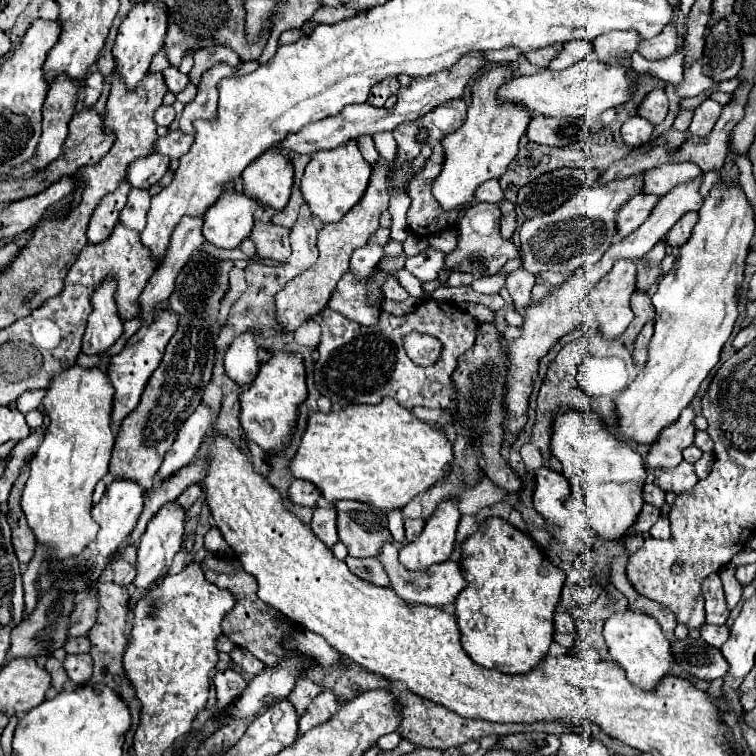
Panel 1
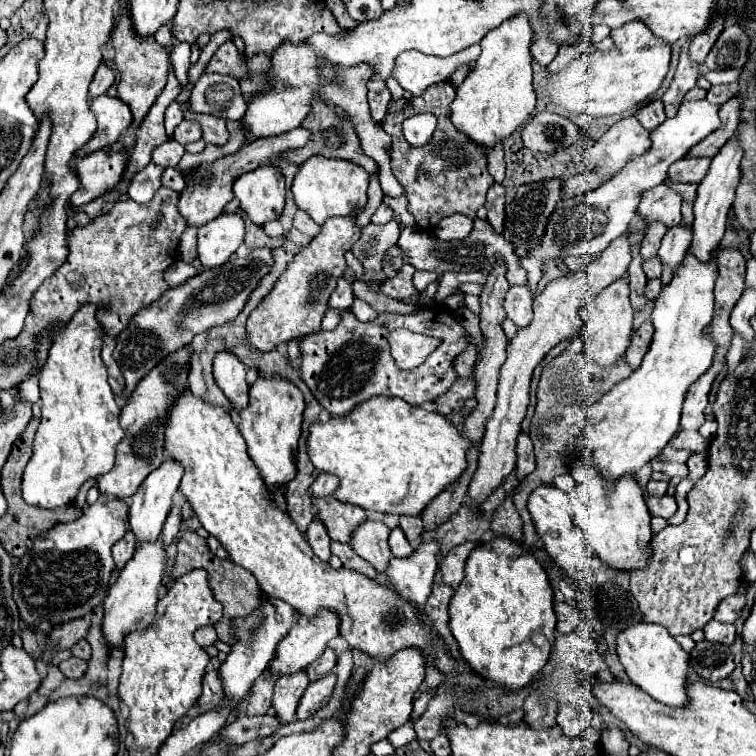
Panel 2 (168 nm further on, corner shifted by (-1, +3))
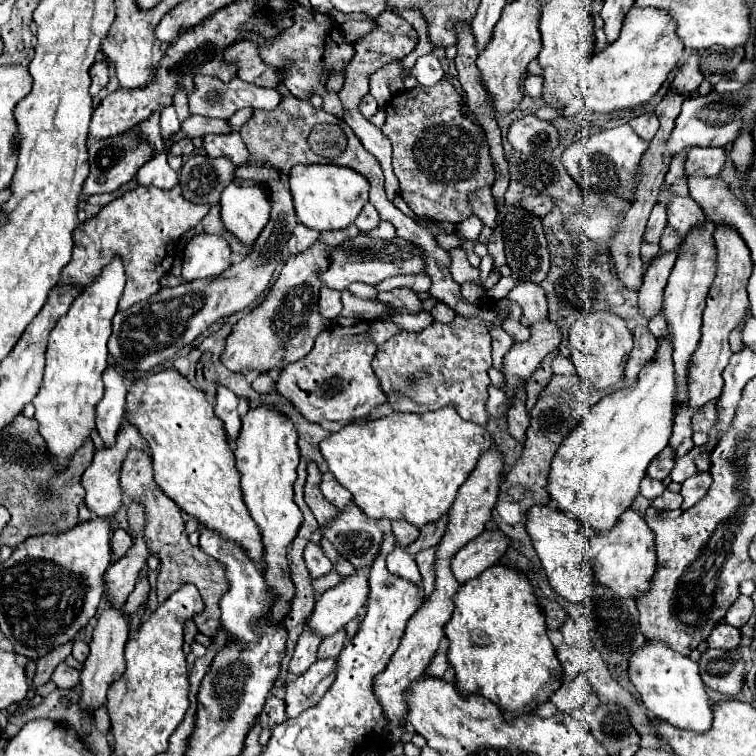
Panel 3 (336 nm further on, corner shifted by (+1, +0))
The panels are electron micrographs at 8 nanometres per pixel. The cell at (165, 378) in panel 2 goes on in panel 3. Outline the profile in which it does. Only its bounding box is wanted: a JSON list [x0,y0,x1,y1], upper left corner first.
[81,416,149,518]

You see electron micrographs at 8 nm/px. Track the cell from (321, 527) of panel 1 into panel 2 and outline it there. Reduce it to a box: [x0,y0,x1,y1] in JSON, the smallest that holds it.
[307,519,331,561]

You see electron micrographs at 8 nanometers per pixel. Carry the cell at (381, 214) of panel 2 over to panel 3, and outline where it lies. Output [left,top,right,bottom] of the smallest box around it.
[355,204,381,232]

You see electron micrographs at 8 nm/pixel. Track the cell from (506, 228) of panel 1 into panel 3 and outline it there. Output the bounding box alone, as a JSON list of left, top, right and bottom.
[471,188,497,228]

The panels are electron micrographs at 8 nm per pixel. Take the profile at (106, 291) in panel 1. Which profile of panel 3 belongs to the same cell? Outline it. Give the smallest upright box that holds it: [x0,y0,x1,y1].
[97,366,127,446]

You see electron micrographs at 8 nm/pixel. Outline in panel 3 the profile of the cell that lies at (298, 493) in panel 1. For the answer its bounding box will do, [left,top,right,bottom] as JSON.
[319,472,351,510]

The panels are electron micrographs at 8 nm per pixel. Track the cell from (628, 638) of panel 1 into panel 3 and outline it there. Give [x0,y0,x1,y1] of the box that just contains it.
[629,640,711,732]

